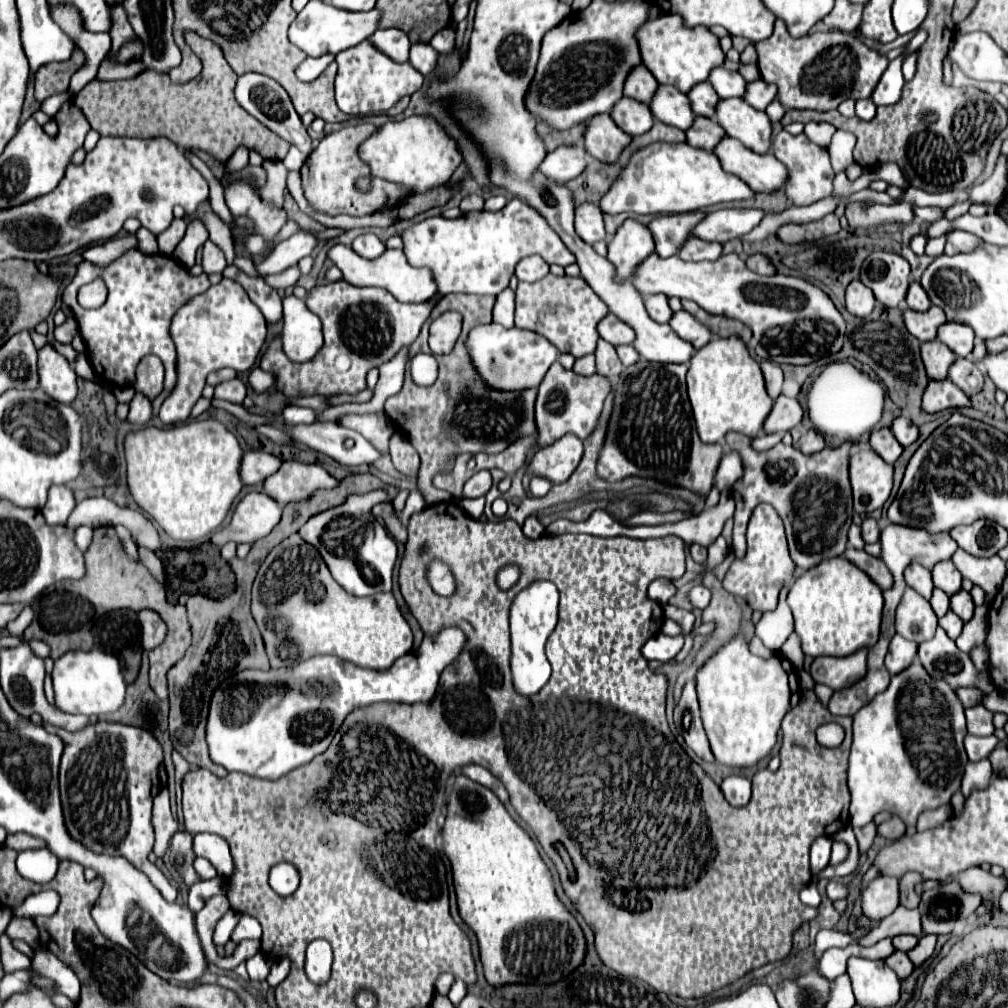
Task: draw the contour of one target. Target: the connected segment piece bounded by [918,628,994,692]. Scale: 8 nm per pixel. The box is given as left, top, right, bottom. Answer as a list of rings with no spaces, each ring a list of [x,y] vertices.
[[[942,628],[936,630],[936,636],[928,642],[922,642],[918,646],[918,660],[926,668],[930,676],[936,680],[946,680],[948,684],[958,686],[976,686],[984,692],[992,692],[994,686],[988,682],[986,674],[980,674],[970,656],[962,650],[958,650],[956,642],[942,632]]]

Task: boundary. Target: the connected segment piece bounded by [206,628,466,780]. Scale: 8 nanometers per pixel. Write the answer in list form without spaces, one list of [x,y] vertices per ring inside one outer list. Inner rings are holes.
[[[446,628],[436,636],[426,636],[416,652],[408,652],[400,656],[392,668],[388,670],[370,670],[346,662],[336,656],[312,656],[294,668],[280,670],[242,670],[234,674],[232,686],[220,686],[212,692],[210,708],[208,708],[208,724],[206,724],[206,742],[210,748],[212,762],[224,766],[228,772],[242,772],[256,778],[276,780],[294,768],[310,762],[314,756],[322,754],[340,724],[356,706],[368,706],[374,702],[430,702],[444,666],[448,666],[462,650],[466,636],[458,628]]]

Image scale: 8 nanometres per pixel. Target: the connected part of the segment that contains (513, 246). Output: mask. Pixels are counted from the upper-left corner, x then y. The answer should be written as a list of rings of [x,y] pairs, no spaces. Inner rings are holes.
[[[512,198],[498,212],[466,212],[456,220],[442,216],[426,218],[402,232],[404,254],[416,268],[428,268],[438,284],[438,296],[450,292],[464,294],[500,294],[524,256],[540,254],[548,264],[574,264],[574,254],[564,246],[560,236],[530,208],[524,200]]]

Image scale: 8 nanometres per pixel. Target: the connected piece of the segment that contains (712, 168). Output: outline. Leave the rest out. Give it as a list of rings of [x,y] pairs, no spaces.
[[[652,142],[630,156],[628,166],[622,168],[608,192],[600,198],[600,208],[608,214],[630,211],[636,214],[680,214],[702,210],[720,202],[746,200],[752,196],[754,192],[746,186],[746,182],[724,172],[712,152],[692,148],[686,142]]]

